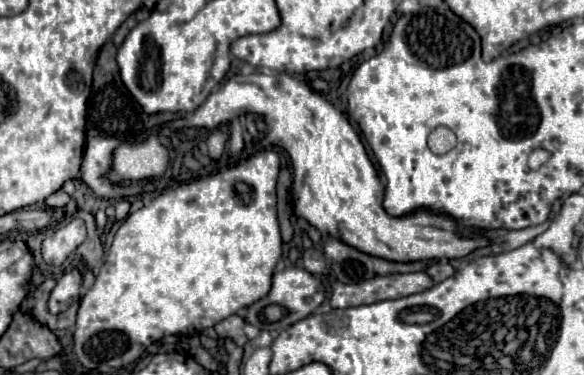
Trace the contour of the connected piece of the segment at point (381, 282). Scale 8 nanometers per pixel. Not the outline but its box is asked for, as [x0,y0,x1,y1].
[330,271,434,309]

